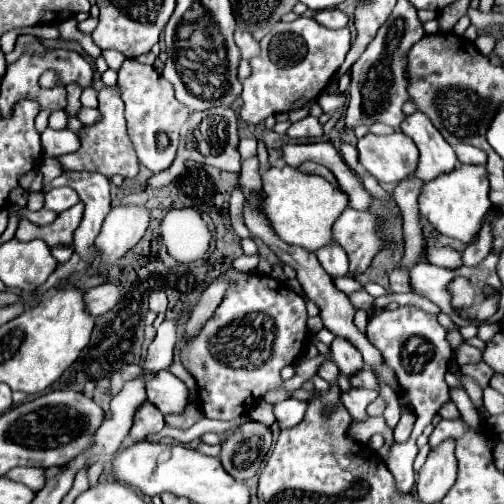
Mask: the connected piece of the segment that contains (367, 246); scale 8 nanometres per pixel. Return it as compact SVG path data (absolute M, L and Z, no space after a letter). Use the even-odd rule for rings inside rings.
M347 208L333 226L333 236L349 256L349 276L363 274L373 256L385 246L377 232L377 218L371 212Z

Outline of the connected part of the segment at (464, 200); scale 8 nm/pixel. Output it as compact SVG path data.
M459 164L453 172L443 174L437 180L425 184L419 196L421 216L425 216L439 234L459 240L467 246L477 240L481 220L491 208L493 204L489 200L489 182L487 182L485 166Z

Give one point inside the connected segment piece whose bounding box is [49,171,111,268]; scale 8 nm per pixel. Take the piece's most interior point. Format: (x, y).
(93, 189)

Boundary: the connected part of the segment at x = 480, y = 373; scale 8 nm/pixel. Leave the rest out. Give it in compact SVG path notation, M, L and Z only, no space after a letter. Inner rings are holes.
M481 360L481 362L475 362L475 364L461 364L461 372L473 376L473 378L479 382L481 388L487 388L489 378L493 376L493 370L491 370L489 364L485 364L483 360Z

